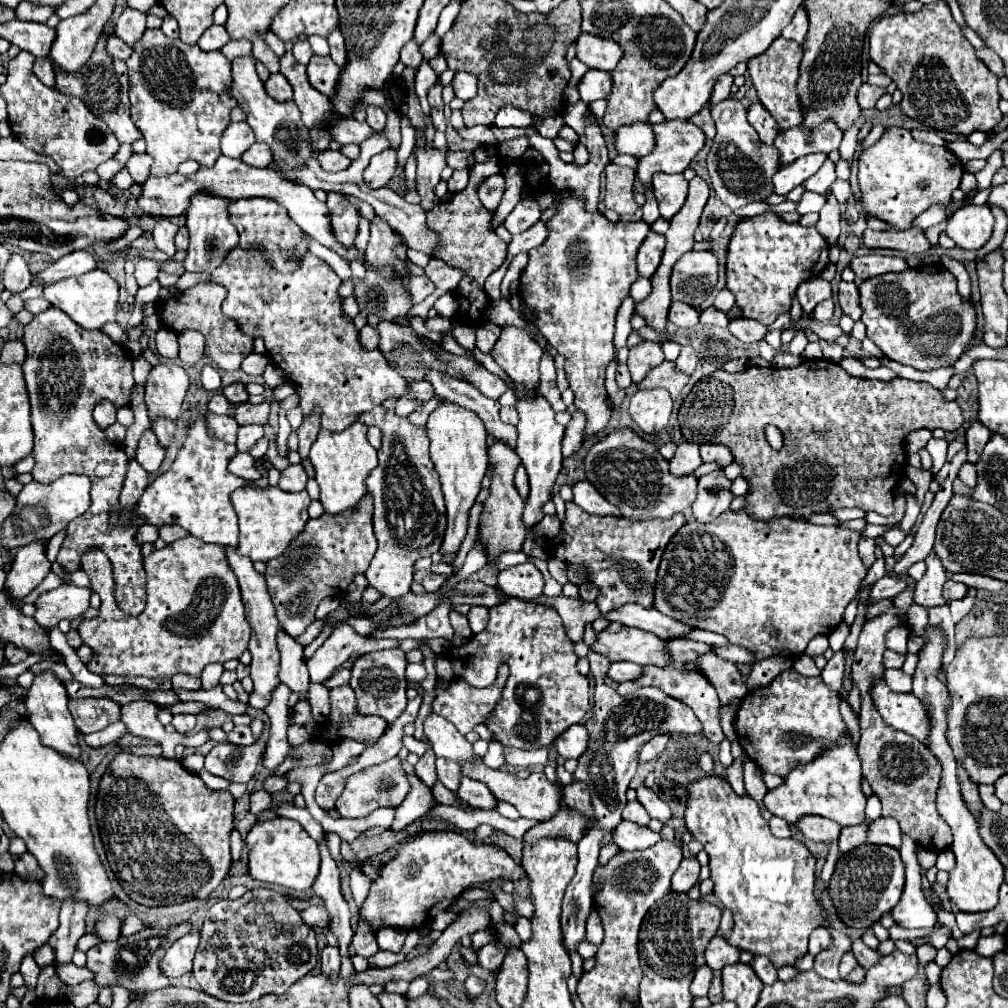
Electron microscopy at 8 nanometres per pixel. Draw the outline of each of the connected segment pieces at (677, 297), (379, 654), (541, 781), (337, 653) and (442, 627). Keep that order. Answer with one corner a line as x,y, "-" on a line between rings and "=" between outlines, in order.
687,251
673,267
671,293
673,301
699,307
717,285
719,261
713,251
=
387,649
363,655
355,661
351,669
351,689
357,697
357,713
359,715
379,715
387,723
395,721
407,705
407,681
405,681
407,659
401,649
=
475,755
475,759
471,761
461,761
461,773
465,777
471,777
475,781
481,781
485,783
491,793
499,799
499,801
505,801
505,803
511,803
519,813
521,817
529,817
529,819
537,819
537,821
547,821
551,819
559,809
559,799
561,799
561,793
559,793
559,787
553,785
545,773
531,773
527,779
519,779
517,775
511,775
511,773
503,773
499,769
489,769
481,757
=
341,623
335,627
333,635
315,651
315,655
307,661
311,683
325,683
333,673
355,653
369,653
361,643
369,643
367,637
361,637
351,625
=
447,597
439,599
439,605
425,617
417,619
411,625
401,625
401,627
387,627
385,631
375,631
371,639
383,639
383,637
395,637
395,639
433,639
433,637
443,637
451,639
453,637
453,627
449,625
449,601

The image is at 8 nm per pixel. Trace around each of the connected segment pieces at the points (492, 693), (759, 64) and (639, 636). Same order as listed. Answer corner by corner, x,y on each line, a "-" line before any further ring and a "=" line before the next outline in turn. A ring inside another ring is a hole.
501,665
495,683
483,689
475,689
465,681
455,679
449,688
436,696
432,702
432,710
441,717
449,719
459,733
467,735
475,725
485,725
501,699
501,691
509,677
509,667
=
779,37
779,39
775,39
775,43
771,43
771,47
763,55
759,55
759,57
755,57
755,59
751,59
747,63
747,69
749,69
751,81
753,81
755,89
757,89
761,105
773,115
773,119
777,121
781,131
787,131
787,129
793,129
793,127
801,127
803,119
805,119
805,113
801,111
799,95
797,95
797,79
799,79
801,55
803,55
803,47
801,45
=
611,623
605,631
601,631
591,649
611,661
633,661
637,665
657,667
671,663
665,639
637,627
623,627
621,623

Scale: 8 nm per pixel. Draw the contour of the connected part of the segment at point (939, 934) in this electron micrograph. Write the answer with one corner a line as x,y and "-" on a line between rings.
941,924
936,931
930,934
927,933
925,937
919,937
919,939
915,939
915,941
911,941
911,943
913,943
913,945
921,945
921,943
930,941
930,943
938,950
946,946
950,936
951,930
947,926

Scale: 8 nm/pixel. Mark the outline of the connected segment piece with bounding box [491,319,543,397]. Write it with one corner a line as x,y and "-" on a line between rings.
531,319
527,321
529,325
525,329
505,327
491,351
491,357
505,369
519,389
525,387
527,397
533,397
539,389
539,361
543,351
533,339
533,333
537,331
535,323
531,323

